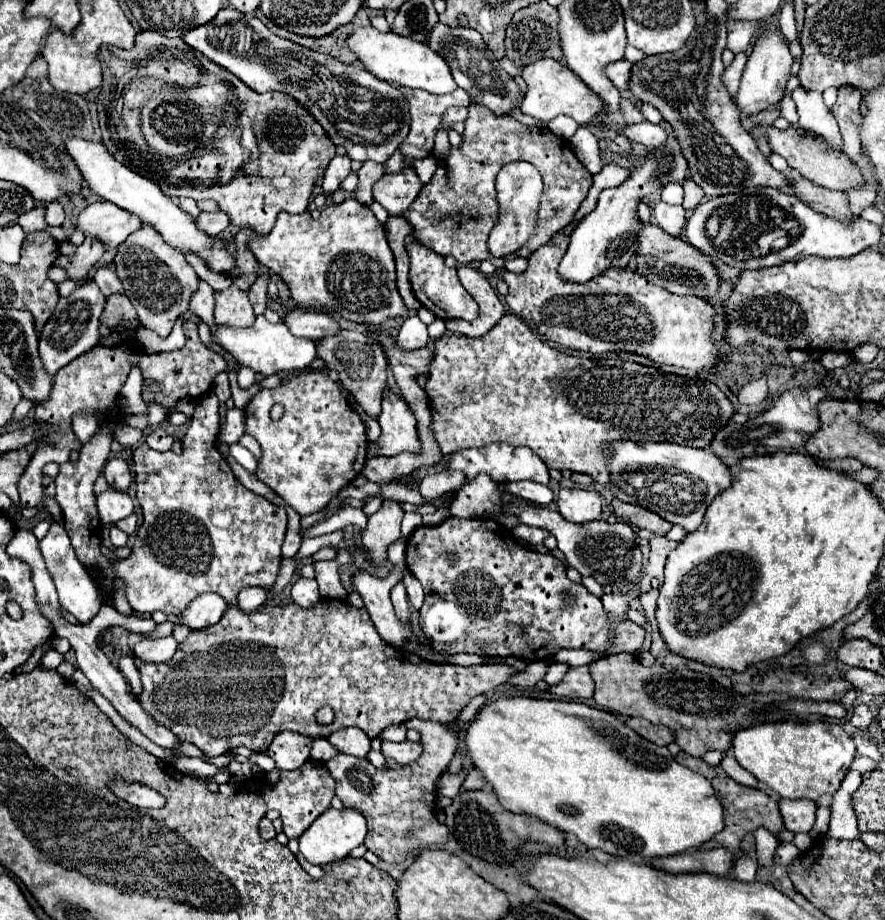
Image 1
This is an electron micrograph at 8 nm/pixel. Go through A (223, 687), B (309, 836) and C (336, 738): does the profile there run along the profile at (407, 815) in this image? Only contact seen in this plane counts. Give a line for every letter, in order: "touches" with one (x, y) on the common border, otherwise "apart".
A: touches (430, 720)
B: touches (364, 818)
C: touches (352, 755)

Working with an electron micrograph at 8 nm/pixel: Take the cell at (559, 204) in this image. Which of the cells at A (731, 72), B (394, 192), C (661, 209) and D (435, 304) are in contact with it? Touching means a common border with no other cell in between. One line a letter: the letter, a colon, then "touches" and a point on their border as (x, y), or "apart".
A: apart
B: touches (413, 200)
C: apart
D: touches (430, 248)

